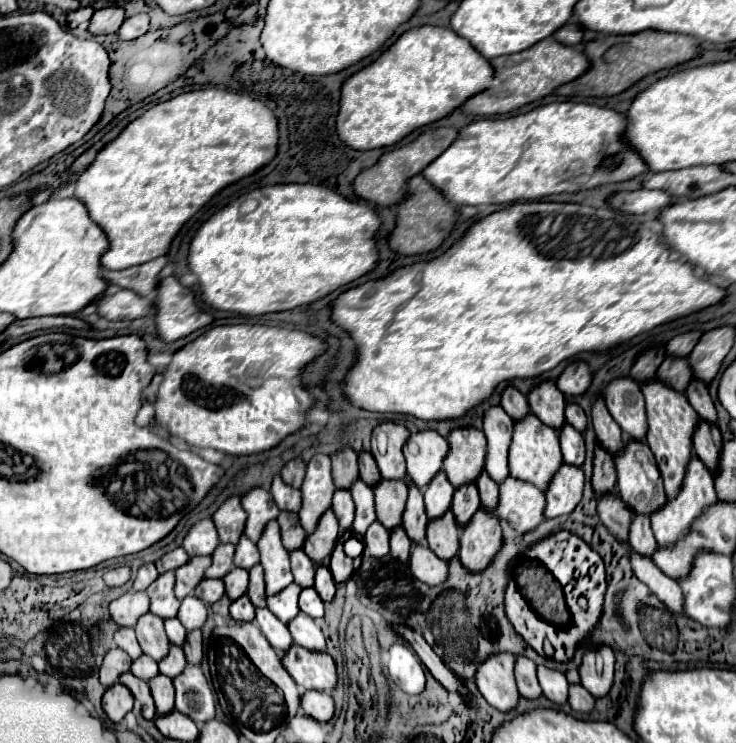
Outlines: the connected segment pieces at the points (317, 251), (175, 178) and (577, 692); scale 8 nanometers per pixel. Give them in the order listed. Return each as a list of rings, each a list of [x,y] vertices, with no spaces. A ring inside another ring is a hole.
[[[289,183],[289,185],[269,185],[263,189],[256,189],[243,194],[233,201],[231,205],[223,207],[221,211],[217,211],[193,237],[191,247],[189,247],[189,269],[197,275],[199,279],[199,287],[203,291],[203,301],[207,305],[211,305],[213,309],[219,311],[233,311],[233,313],[241,313],[241,315],[249,315],[249,317],[257,317],[257,315],[265,315],[265,313],[279,313],[279,311],[291,311],[295,307],[303,307],[303,305],[311,305],[323,297],[327,297],[329,293],[333,293],[335,289],[371,273],[379,261],[379,251],[375,245],[377,233],[381,231],[381,219],[377,217],[375,209],[371,209],[367,203],[355,203],[345,199],[343,195],[335,193],[333,189],[321,187],[321,185],[301,185],[301,183]]]
[[[199,89],[155,105],[143,117],[129,123],[125,131],[77,177],[75,195],[85,201],[89,217],[109,239],[109,251],[101,257],[101,265],[111,271],[121,271],[165,255],[181,227],[205,207],[213,195],[263,169],[275,155],[277,117],[265,103],[251,99],[249,95],[221,89]]]
[[[571,685],[569,687],[569,705],[573,707],[573,711],[591,713],[595,709],[595,697],[581,685]]]

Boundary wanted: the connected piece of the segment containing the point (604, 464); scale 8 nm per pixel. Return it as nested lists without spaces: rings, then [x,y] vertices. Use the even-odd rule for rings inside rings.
[[[597,445],[595,449],[595,469],[593,469],[593,491],[615,491],[617,485],[617,473],[615,473],[615,463],[605,449]]]

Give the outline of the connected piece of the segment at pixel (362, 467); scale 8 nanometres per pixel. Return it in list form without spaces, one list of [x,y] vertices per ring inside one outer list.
[[[361,453],[361,455],[359,455],[359,471],[361,471],[361,479],[363,479],[369,487],[375,487],[375,483],[381,481],[379,467],[377,467],[375,459],[373,459],[369,453]]]

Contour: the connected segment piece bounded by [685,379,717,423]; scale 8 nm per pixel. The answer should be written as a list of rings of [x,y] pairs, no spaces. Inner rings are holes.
[[[693,379],[693,381],[689,383],[689,389],[687,389],[685,395],[687,395],[691,407],[697,411],[697,415],[699,415],[703,421],[707,421],[707,423],[717,423],[717,411],[715,411],[715,405],[713,405],[713,401],[711,401],[711,397],[709,397],[709,391],[707,391],[707,387],[705,387],[703,381]]]

